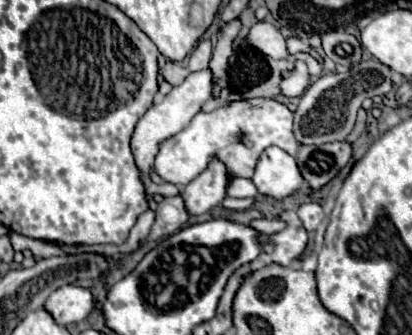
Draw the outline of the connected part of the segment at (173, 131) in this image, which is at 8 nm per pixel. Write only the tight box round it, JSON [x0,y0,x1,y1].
[131,67,217,195]

